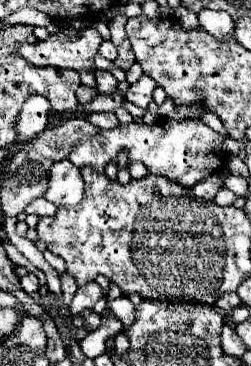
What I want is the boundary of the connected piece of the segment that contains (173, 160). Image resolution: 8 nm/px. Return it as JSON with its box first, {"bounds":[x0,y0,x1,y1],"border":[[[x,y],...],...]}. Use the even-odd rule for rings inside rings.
{"bounds":[69,119,225,187],"border":[[[165,119],[161,125],[117,125],[115,129],[103,129],[93,137],[81,139],[73,151],[69,153],[69,161],[77,167],[91,165],[99,173],[103,173],[105,165],[117,157],[121,149],[129,151],[129,161],[141,161],[147,165],[151,175],[163,175],[181,187],[193,187],[201,179],[221,171],[225,167],[223,153],[225,137],[213,129],[209,129],[202,120],[176,121]]]}

